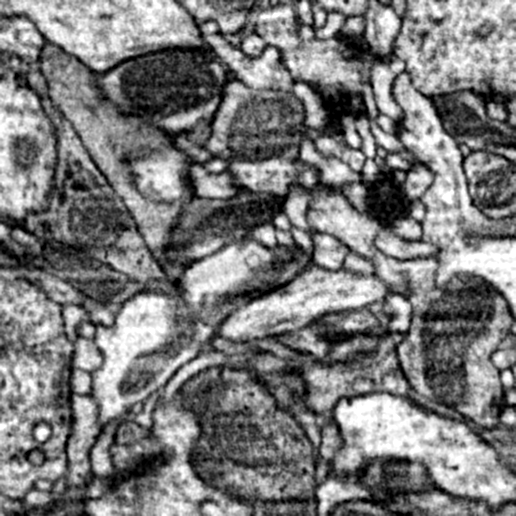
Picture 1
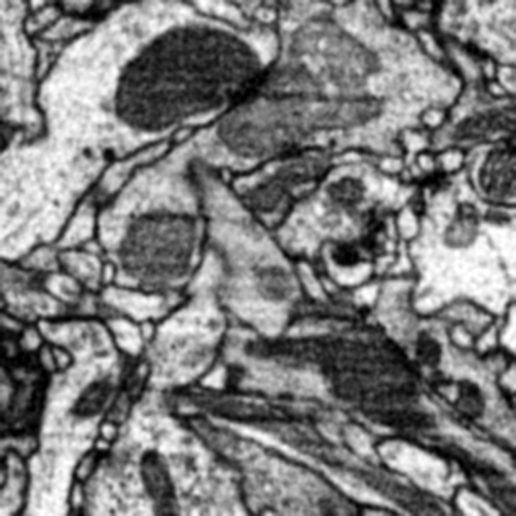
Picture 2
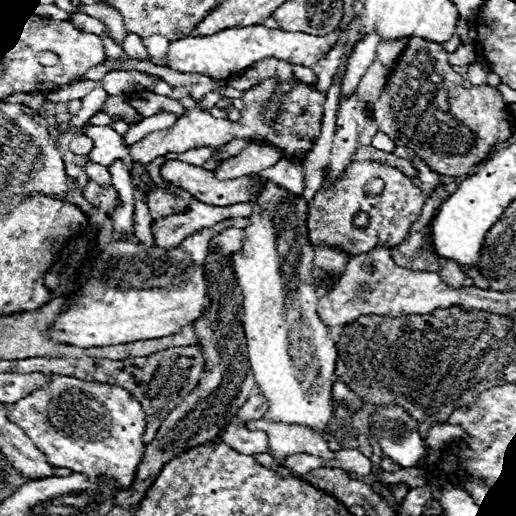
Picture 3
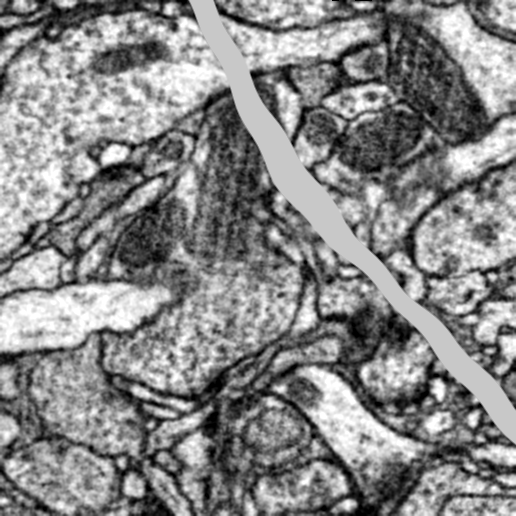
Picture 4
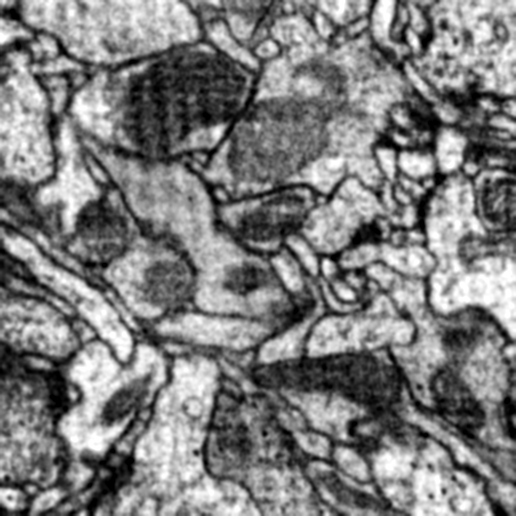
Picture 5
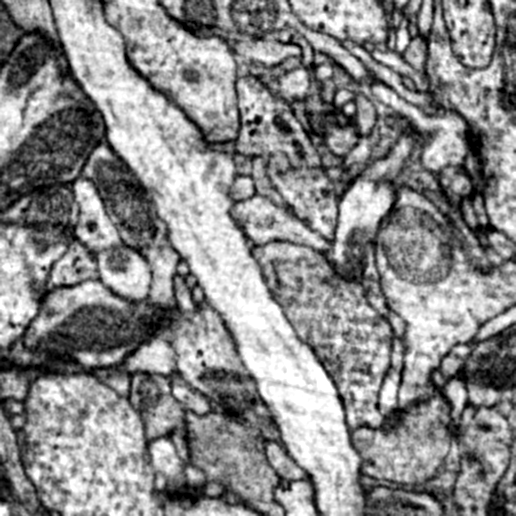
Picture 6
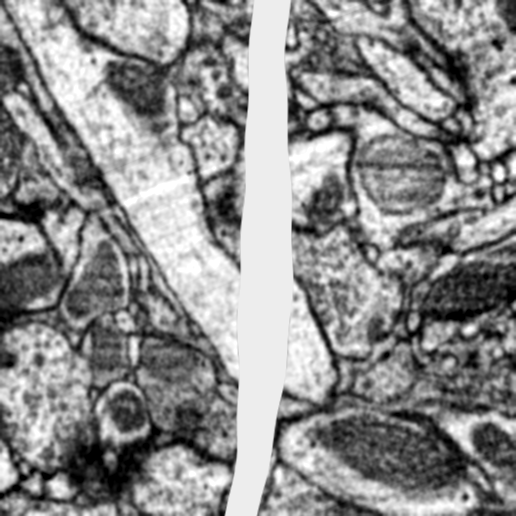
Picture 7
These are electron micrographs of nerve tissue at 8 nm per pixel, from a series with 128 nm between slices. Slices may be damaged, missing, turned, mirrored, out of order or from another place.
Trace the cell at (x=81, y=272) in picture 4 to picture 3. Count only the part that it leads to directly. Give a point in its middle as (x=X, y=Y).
(x=453, y=273)

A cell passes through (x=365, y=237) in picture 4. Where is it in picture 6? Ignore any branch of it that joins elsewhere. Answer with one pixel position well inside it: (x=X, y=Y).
(x=245, y=189)

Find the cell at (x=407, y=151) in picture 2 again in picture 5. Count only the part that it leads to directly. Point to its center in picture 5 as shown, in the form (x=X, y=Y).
(x=414, y=164)

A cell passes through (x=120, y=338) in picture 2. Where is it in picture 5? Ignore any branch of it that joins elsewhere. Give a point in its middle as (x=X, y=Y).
(x=90, y=304)

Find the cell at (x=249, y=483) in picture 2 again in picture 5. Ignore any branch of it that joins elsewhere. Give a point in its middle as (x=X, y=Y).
(x=245, y=445)

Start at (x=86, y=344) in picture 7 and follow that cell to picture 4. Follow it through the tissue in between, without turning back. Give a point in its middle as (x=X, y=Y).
(x=167, y=153)

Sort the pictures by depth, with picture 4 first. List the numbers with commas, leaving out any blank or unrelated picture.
4, 6, 7, 3, 1, 5, 2

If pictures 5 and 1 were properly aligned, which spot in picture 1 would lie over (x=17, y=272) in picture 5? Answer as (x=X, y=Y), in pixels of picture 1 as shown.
(x=8, y=268)

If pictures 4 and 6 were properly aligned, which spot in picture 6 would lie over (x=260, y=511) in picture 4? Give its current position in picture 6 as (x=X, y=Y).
(x=494, y=246)

